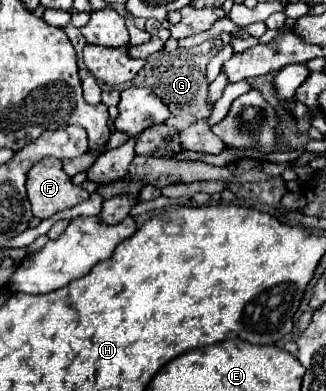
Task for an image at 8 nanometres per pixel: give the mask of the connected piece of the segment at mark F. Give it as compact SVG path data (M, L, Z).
M50 156L30 168L26 192L32 204L32 214L42 220L80 204L90 196L84 188L74 186L70 176L62 170L62 162Z

